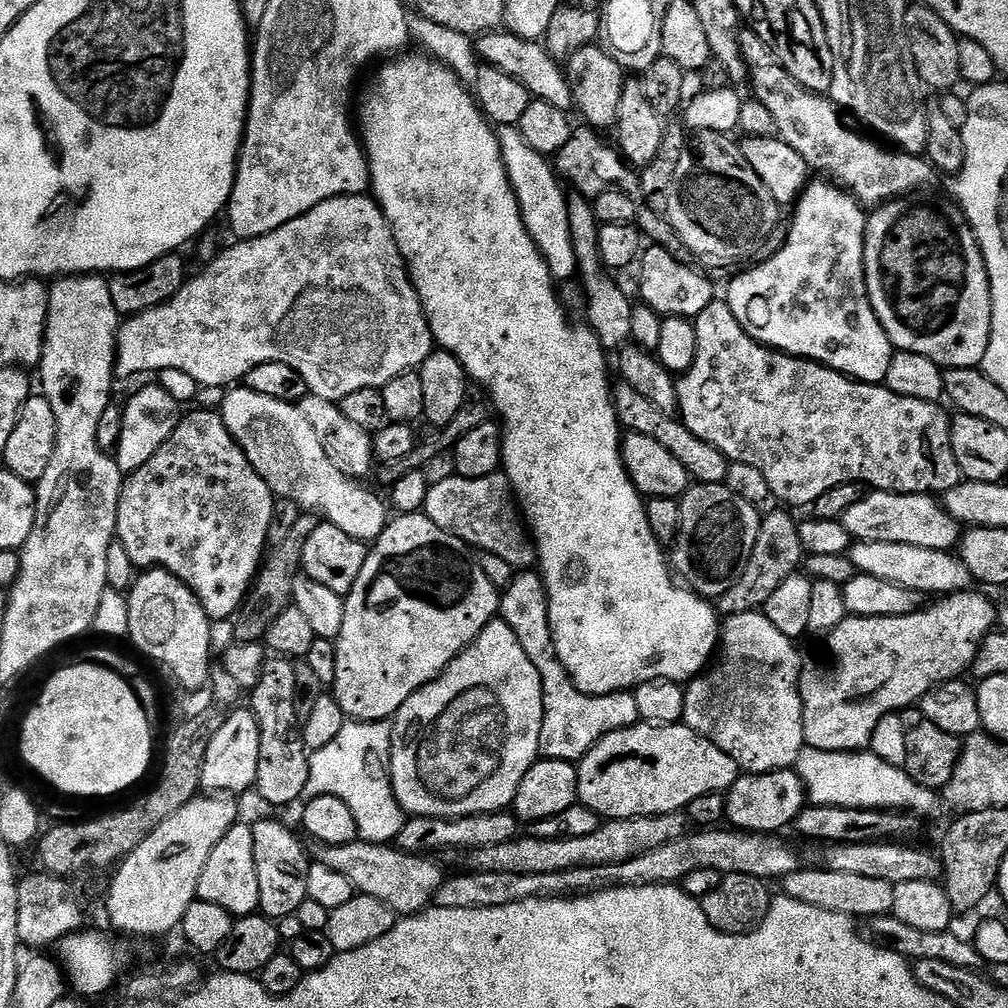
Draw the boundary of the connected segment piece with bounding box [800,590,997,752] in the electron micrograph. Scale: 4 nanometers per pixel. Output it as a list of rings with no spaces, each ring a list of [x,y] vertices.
[[[969,590],[966,592],[954,592],[935,601],[933,608],[925,607],[919,612],[891,616],[890,618],[874,618],[873,616],[847,616],[841,624],[834,626],[823,637],[824,640],[817,648],[812,648],[803,653],[800,662],[800,697],[804,707],[804,743],[814,750],[826,750],[827,752],[858,752],[867,749],[872,742],[874,726],[882,722],[882,718],[893,714],[903,713],[904,709],[919,705],[927,692],[934,690],[940,684],[951,680],[959,680],[971,669],[972,663],[976,661],[978,650],[983,646],[989,632],[997,627],[996,608],[983,596],[980,590]]]

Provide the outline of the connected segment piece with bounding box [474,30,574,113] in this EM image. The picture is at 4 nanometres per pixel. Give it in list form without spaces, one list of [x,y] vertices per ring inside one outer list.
[[[507,30],[486,32],[475,41],[475,53],[487,67],[502,70],[502,74],[510,74],[535,99],[550,102],[550,106],[558,106],[558,110],[571,113],[574,105],[572,102],[572,88],[568,85],[565,69],[559,61],[553,59],[543,43],[535,40],[523,40]]]

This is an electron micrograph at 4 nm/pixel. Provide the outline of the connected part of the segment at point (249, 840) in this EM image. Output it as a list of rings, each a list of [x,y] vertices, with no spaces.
[[[237,822],[226,834],[222,834],[222,842],[214,846],[206,867],[202,870],[202,878],[198,878],[196,899],[202,902],[214,902],[214,906],[222,906],[234,918],[253,915],[260,907],[260,891],[258,890],[258,870],[254,866],[254,834],[252,824]]]

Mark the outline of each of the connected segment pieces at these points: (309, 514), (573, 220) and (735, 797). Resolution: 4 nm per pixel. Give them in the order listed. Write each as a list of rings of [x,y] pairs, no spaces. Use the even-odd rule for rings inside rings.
[[[310,510],[302,512],[282,541],[271,547],[249,593],[248,611],[250,610],[250,612],[234,628],[235,637],[233,639],[237,643],[254,644],[263,641],[267,637],[269,626],[273,624],[274,619],[278,618],[282,611],[291,607],[293,584],[303,567],[306,543],[310,540],[310,535],[318,530],[321,522],[321,517],[314,512]]]
[[[572,194],[567,197],[570,220],[570,238],[573,239],[574,254],[577,255],[578,280],[583,287],[583,299],[586,301],[586,311],[588,310],[587,327],[591,328],[593,334],[600,339],[600,344],[605,350],[619,350],[631,341],[630,334],[630,314],[634,307],[633,301],[628,301],[628,296],[611,280],[609,269],[605,268],[602,262],[602,254],[598,250],[598,234],[601,223],[596,219],[592,209],[592,200],[589,197],[579,194]]]
[[[794,770],[742,774],[728,787],[724,801],[726,820],[733,829],[780,834],[783,833],[783,828],[791,829],[795,825],[798,814],[806,806],[804,779]]]

